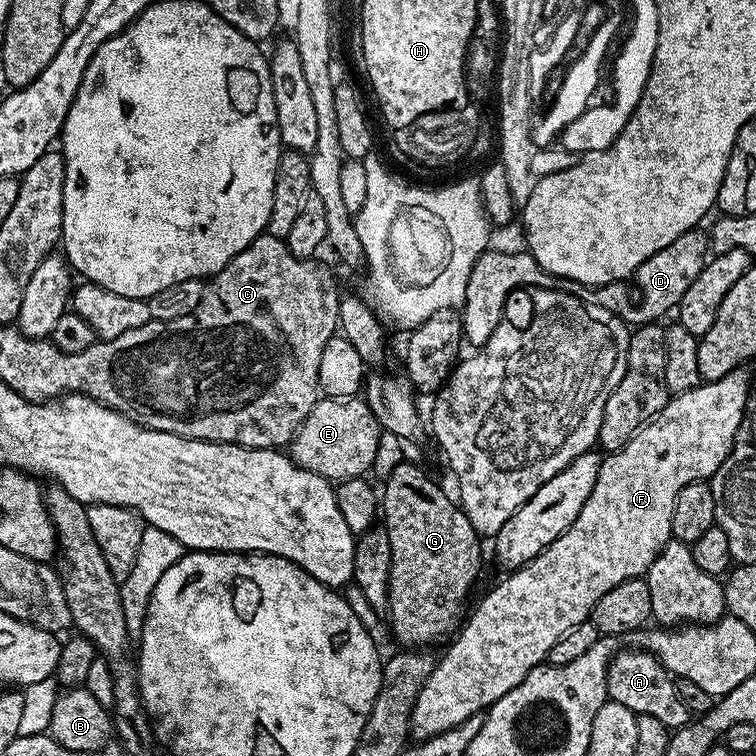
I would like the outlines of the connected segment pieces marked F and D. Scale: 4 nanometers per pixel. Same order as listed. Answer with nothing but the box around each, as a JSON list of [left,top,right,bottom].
[[412,370,749,732],[596,230,709,326]]

